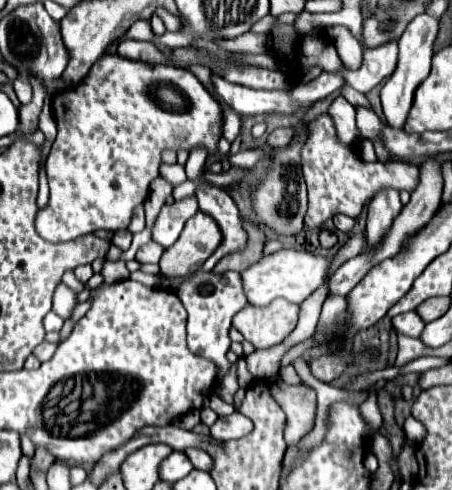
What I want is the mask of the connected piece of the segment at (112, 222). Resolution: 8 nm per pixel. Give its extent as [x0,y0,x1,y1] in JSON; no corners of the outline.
[35,55,221,243]

